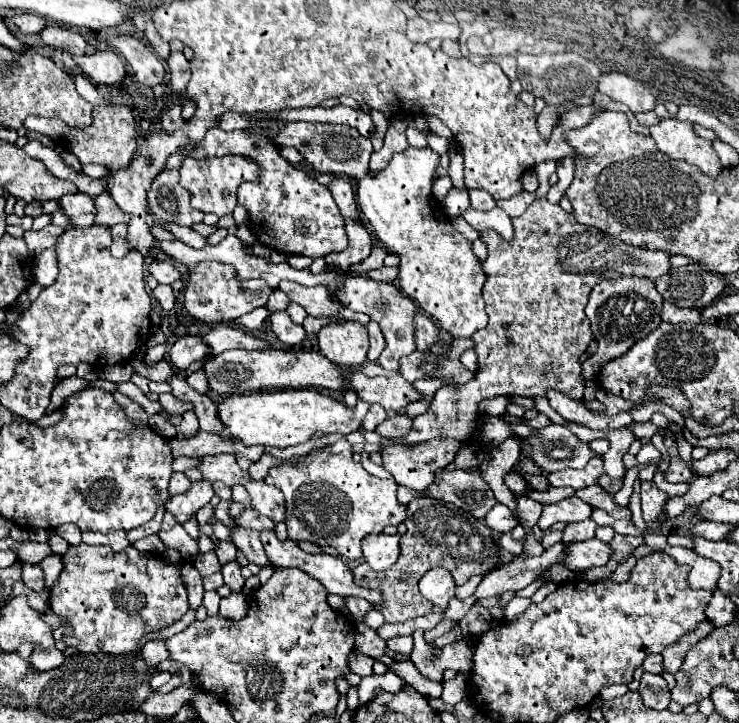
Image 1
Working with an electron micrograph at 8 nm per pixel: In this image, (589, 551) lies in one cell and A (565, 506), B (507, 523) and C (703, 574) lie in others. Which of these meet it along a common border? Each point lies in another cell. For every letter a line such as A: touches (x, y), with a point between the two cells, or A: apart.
A: apart
B: apart
C: apart

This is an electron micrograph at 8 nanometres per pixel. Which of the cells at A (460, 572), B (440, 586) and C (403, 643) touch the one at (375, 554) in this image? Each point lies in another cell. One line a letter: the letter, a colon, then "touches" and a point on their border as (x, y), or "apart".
A: touches (389, 566)
B: apart
C: apart

